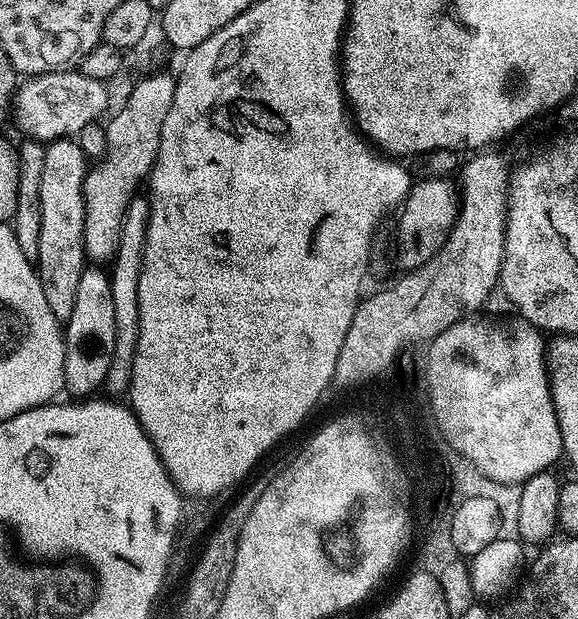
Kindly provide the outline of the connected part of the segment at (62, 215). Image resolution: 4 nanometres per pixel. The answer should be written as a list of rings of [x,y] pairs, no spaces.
[[[75,139],[53,140],[45,147],[41,184],[42,226],[39,231],[38,258],[34,263],[34,268],[42,282],[42,294],[46,294],[46,303],[56,321],[59,322],[66,322],[71,312],[74,311],[74,297],[78,294],[78,281],[82,279],[82,274],[86,269],[84,254],[85,171],[86,157]]]

